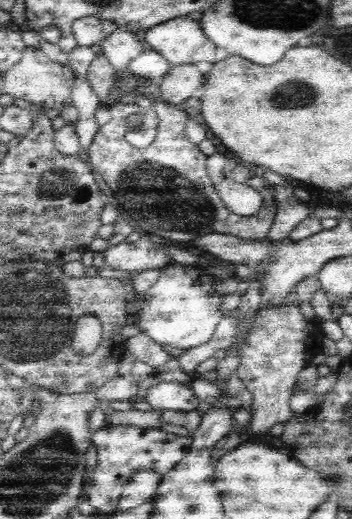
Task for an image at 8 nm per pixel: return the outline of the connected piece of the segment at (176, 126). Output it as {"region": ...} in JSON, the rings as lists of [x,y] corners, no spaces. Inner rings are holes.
{"region":[[[164,100],[156,102],[154,109],[158,117],[156,136],[148,146],[136,148],[122,138],[122,118],[118,120],[118,112],[122,112],[122,103],[115,102],[109,108],[110,120],[98,129],[87,154],[86,160],[91,170],[103,186],[114,190],[114,198],[118,200],[122,210],[128,212],[128,216],[136,222],[136,226],[140,226],[144,232],[150,232],[150,237],[170,244],[176,242],[193,243],[200,236],[214,233],[231,235],[248,241],[267,239],[268,232],[275,220],[277,206],[275,198],[270,193],[269,186],[264,184],[264,179],[260,175],[256,175],[254,170],[248,169],[246,164],[238,163],[236,168],[234,167],[234,172],[232,172],[234,180],[255,188],[263,198],[263,203],[254,216],[239,217],[232,214],[224,206],[222,199],[216,195],[214,185],[210,183],[210,177],[208,177],[205,169],[207,155],[199,149],[198,145],[188,141],[184,135],[184,126],[186,126],[186,120],[188,120],[186,111],[180,110],[180,108],[176,108],[176,106],[166,103]]]}

